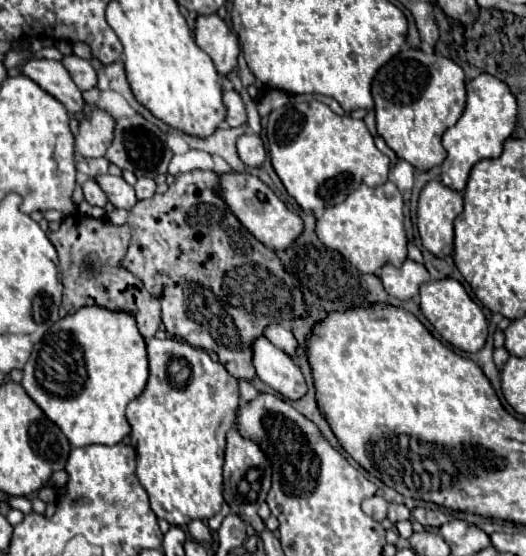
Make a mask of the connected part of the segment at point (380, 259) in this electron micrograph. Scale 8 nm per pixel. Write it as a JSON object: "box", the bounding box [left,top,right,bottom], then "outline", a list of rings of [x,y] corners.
{"box":[315,181,407,273],"outline":[[[391,181],[379,187],[367,187],[361,183],[359,189],[355,189],[343,203],[325,211],[325,215],[317,221],[315,233],[325,243],[325,247],[339,251],[361,273],[377,273],[385,263],[399,267],[407,259],[403,221],[403,197]]]}

